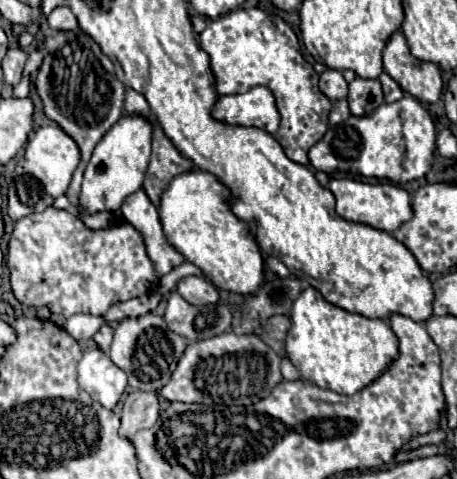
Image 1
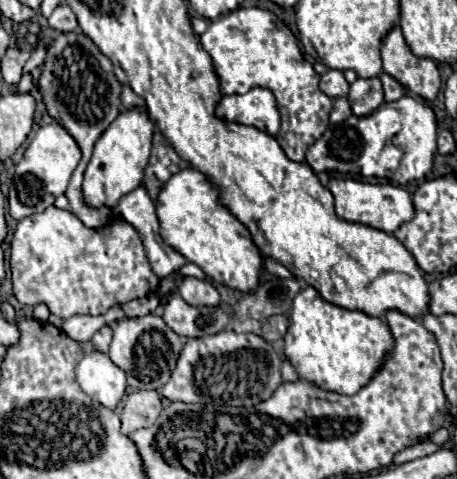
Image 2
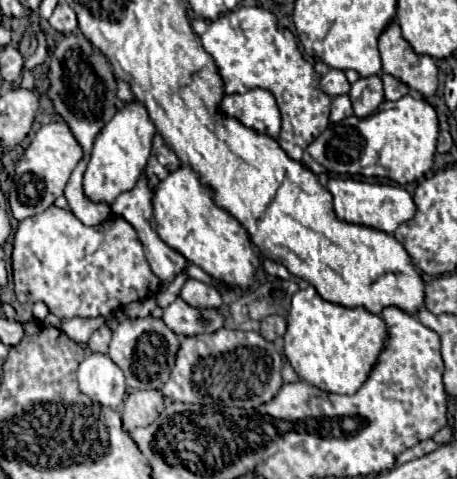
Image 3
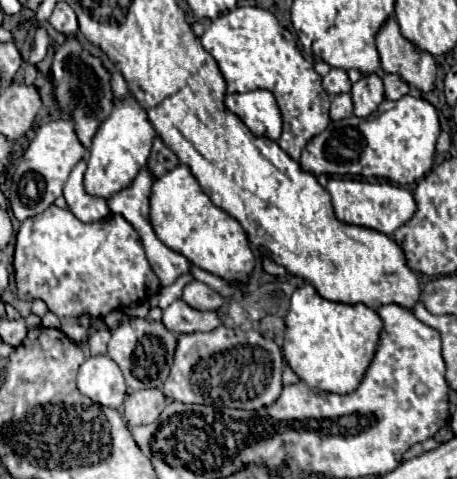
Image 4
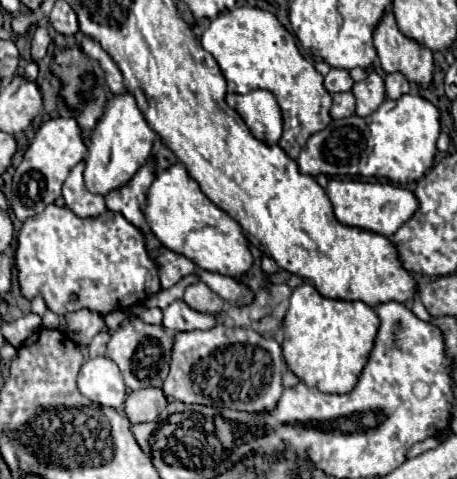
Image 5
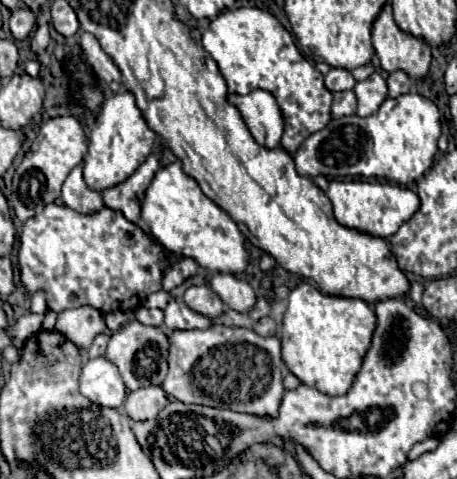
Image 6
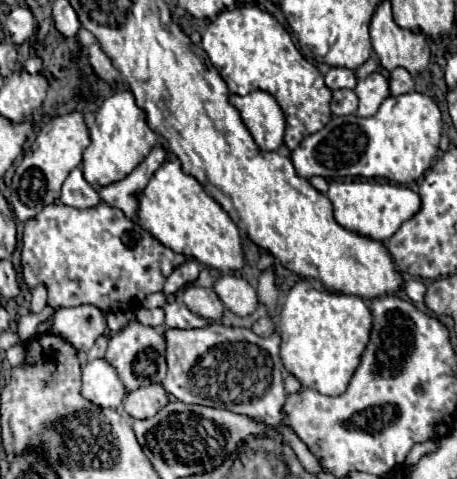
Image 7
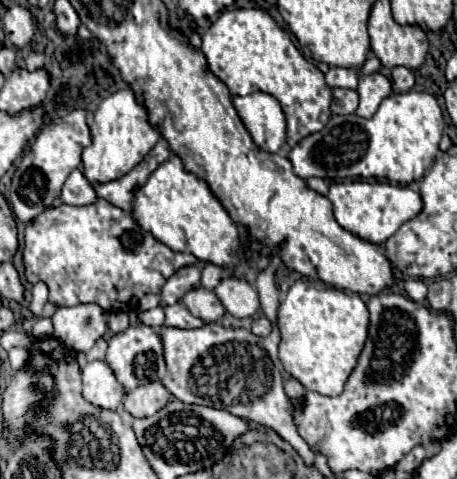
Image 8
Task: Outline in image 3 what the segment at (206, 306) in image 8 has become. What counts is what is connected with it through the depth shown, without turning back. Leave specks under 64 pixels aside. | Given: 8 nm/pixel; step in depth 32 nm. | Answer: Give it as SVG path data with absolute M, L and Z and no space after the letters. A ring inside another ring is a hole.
M194 278L186 280L186 284L180 290L180 296L194 308L218 308L222 304L220 292L212 284L204 284Z

